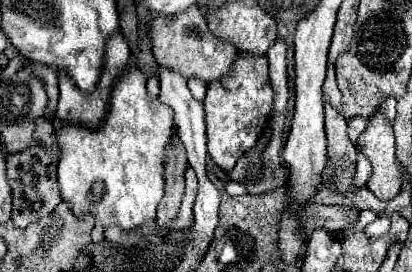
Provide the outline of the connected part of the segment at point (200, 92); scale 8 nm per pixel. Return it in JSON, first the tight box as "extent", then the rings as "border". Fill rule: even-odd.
{"extent":[188,78,206,100],"border":[[[190,78],[188,80],[188,88],[190,88],[190,92],[192,92],[192,96],[196,98],[196,100],[204,100],[204,94],[206,94],[206,86],[204,86],[204,82],[200,82],[200,78]]]}

